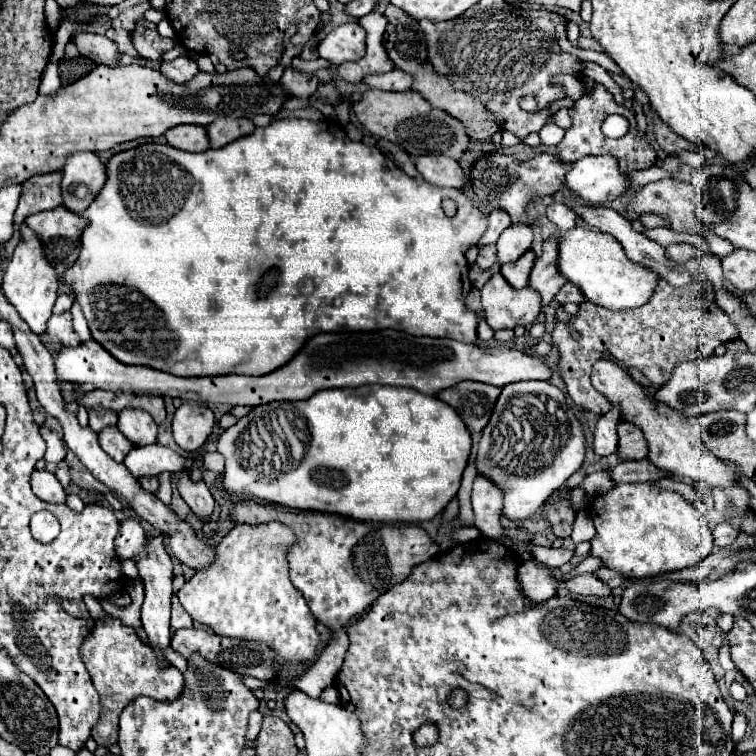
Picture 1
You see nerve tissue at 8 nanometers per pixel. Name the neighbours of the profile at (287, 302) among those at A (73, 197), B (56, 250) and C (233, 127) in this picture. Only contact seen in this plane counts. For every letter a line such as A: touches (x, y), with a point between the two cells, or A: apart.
A: touches (98, 191)
B: touches (79, 241)
C: touches (233, 140)

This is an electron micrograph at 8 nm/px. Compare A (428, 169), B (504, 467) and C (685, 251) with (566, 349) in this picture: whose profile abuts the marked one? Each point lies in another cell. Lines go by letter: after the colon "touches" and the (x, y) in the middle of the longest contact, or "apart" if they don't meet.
A: apart
B: touches (573, 402)
C: touches (684, 261)

